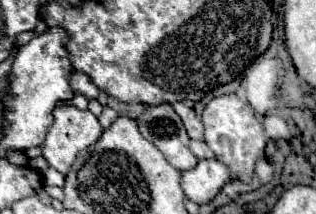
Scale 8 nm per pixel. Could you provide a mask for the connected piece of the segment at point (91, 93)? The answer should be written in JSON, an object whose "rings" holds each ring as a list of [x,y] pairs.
{"rings":[[[75,73],[73,79],[69,79],[69,83],[73,83],[73,91],[77,91],[77,95],[87,97],[89,101],[97,99],[97,95],[99,95],[99,89],[97,89],[97,87],[89,81],[89,77],[83,75],[83,73]]]}

